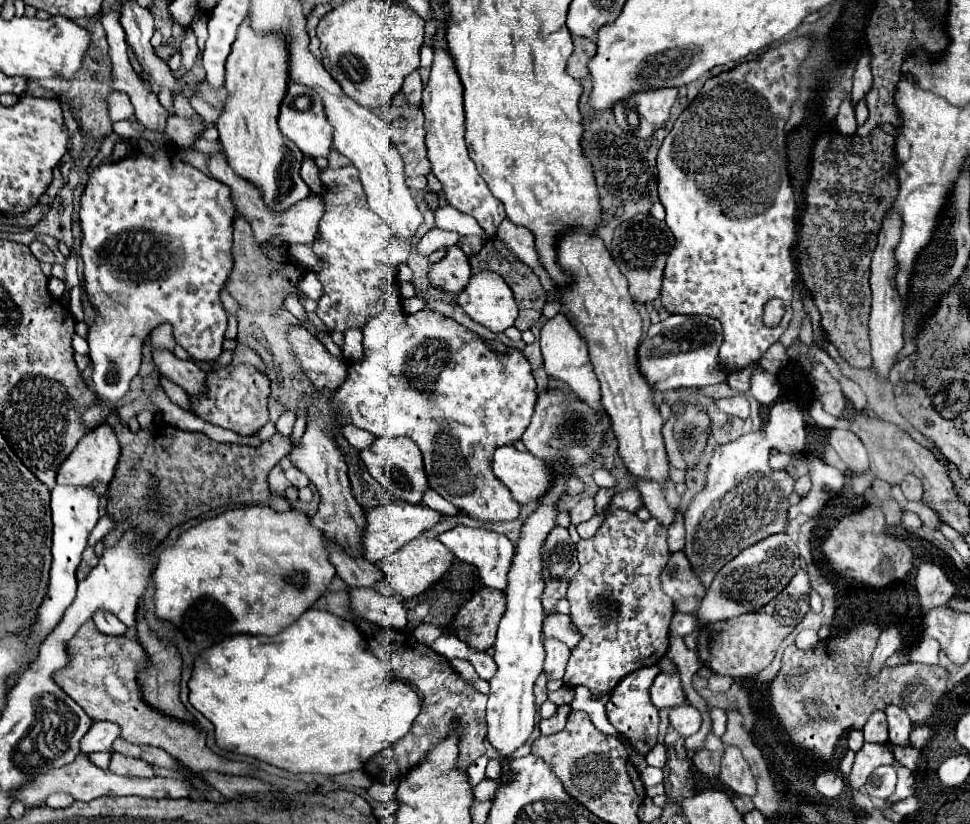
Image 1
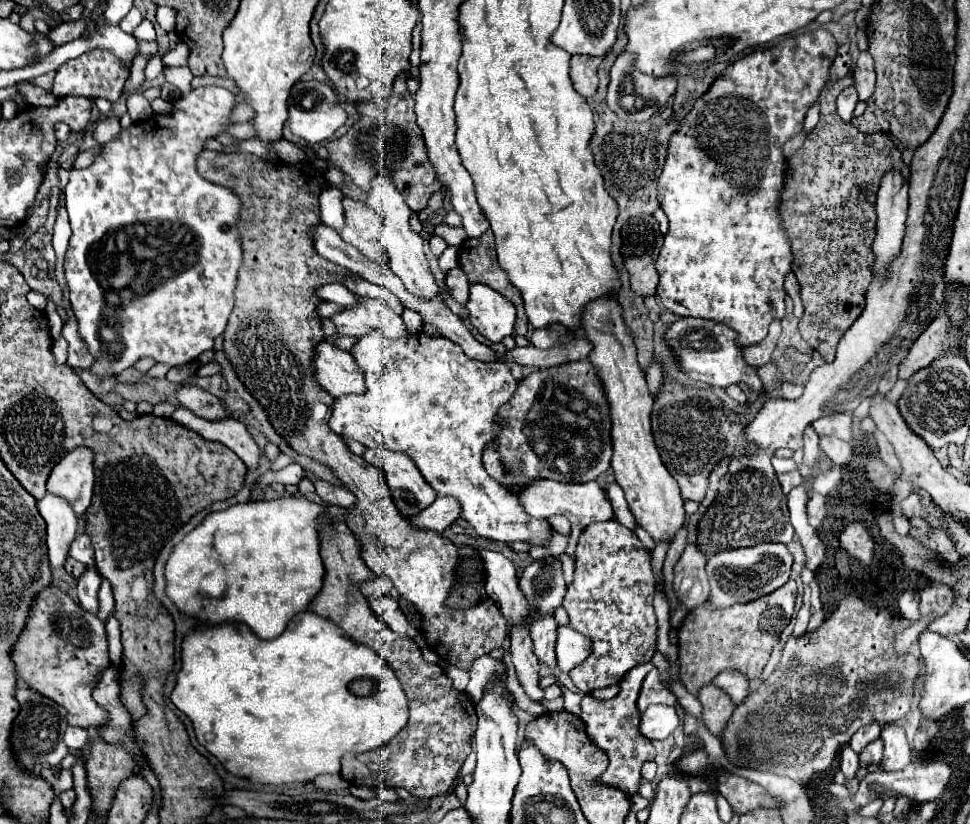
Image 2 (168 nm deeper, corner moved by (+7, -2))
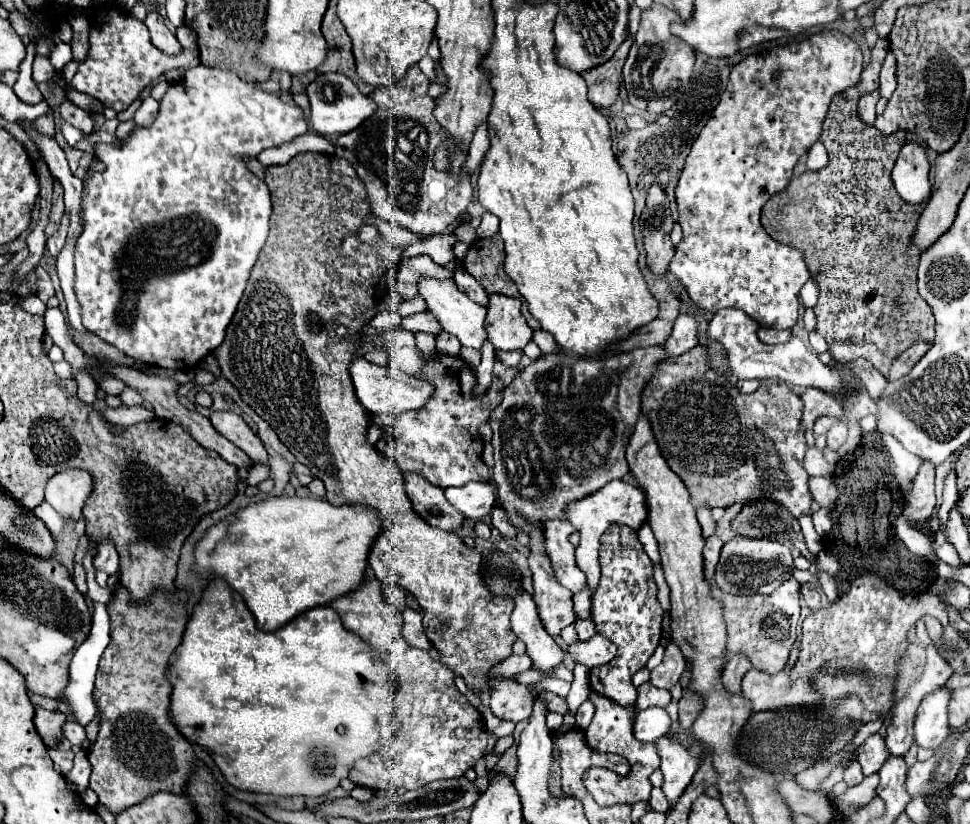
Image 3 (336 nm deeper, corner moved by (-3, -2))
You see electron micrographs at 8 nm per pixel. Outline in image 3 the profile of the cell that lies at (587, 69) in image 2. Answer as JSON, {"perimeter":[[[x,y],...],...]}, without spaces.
{"perimeter":[[[630,34],[624,40],[624,44],[616,50],[612,60],[608,60],[608,64],[602,64],[600,68],[592,68],[582,74],[588,86],[588,100],[594,106],[610,108],[616,102],[618,90],[622,84],[622,66],[624,66],[624,60],[632,44],[634,44],[634,36]]]}

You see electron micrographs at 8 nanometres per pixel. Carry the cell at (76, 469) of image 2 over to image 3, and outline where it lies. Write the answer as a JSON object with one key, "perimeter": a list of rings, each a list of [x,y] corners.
{"perimeter":[[[68,468],[54,474],[44,490],[44,500],[64,518],[80,520],[84,500],[92,492],[92,476],[84,470]]]}

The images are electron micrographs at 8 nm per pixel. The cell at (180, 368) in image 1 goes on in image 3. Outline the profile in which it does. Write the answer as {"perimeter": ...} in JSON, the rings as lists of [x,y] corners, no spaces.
{"perimeter":[[[214,412],[210,416],[210,422],[224,438],[228,438],[240,450],[244,450],[252,458],[252,462],[268,464],[268,454],[266,454],[262,440],[250,430],[250,426],[238,414],[234,414],[234,412]]]}

